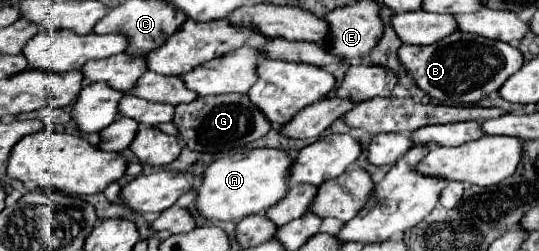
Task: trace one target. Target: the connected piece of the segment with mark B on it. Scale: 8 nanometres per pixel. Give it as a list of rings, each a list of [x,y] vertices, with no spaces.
[[[453,32],[429,46],[409,46],[403,44],[397,50],[401,66],[413,76],[417,88],[427,92],[433,102],[445,106],[465,106],[475,104],[483,96],[497,92],[505,80],[521,68],[523,54],[505,42],[485,40],[483,36],[473,36],[467,32]]]

